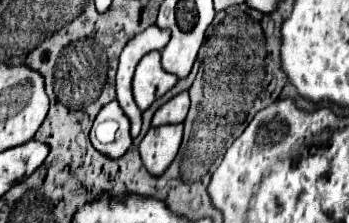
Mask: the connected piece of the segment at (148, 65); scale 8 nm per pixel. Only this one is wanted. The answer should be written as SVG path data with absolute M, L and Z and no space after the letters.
M160 53L146 55L136 67L134 75L134 99L142 111L146 111L158 97L170 91L176 85L178 77L164 73L160 65Z

